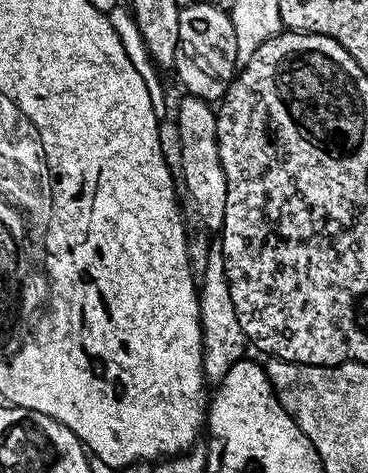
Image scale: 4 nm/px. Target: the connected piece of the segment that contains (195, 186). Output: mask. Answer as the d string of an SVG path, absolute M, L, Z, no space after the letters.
M182 96L177 105L175 120L179 127L179 144L183 155L183 179L180 184L193 200L196 216L205 222L210 231L220 230L227 211L227 175L223 175L223 163L219 159L217 115L214 106L202 97Z

